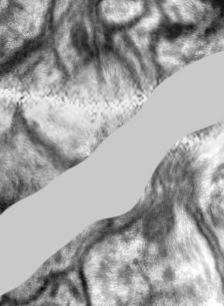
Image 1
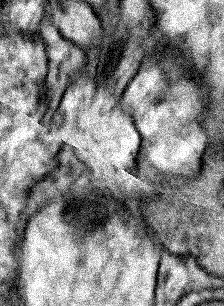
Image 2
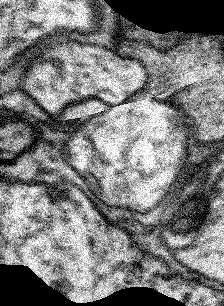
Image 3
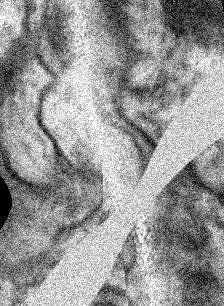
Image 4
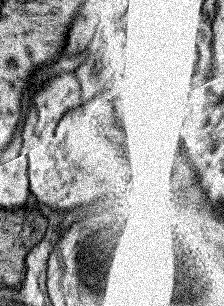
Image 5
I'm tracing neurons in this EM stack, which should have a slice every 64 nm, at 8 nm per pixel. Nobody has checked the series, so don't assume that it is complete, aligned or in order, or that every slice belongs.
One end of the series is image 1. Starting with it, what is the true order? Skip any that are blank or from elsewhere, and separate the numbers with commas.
1, 2, 3, 4, 5

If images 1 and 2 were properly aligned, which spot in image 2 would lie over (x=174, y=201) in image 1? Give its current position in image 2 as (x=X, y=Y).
(x=59, y=197)

